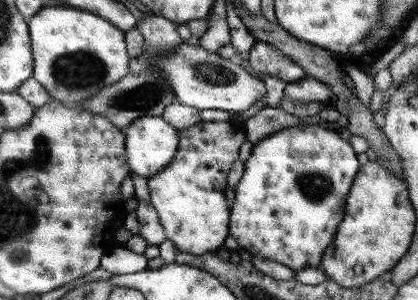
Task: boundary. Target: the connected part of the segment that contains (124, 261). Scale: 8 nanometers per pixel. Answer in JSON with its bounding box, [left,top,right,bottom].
[100,246,148,275]

